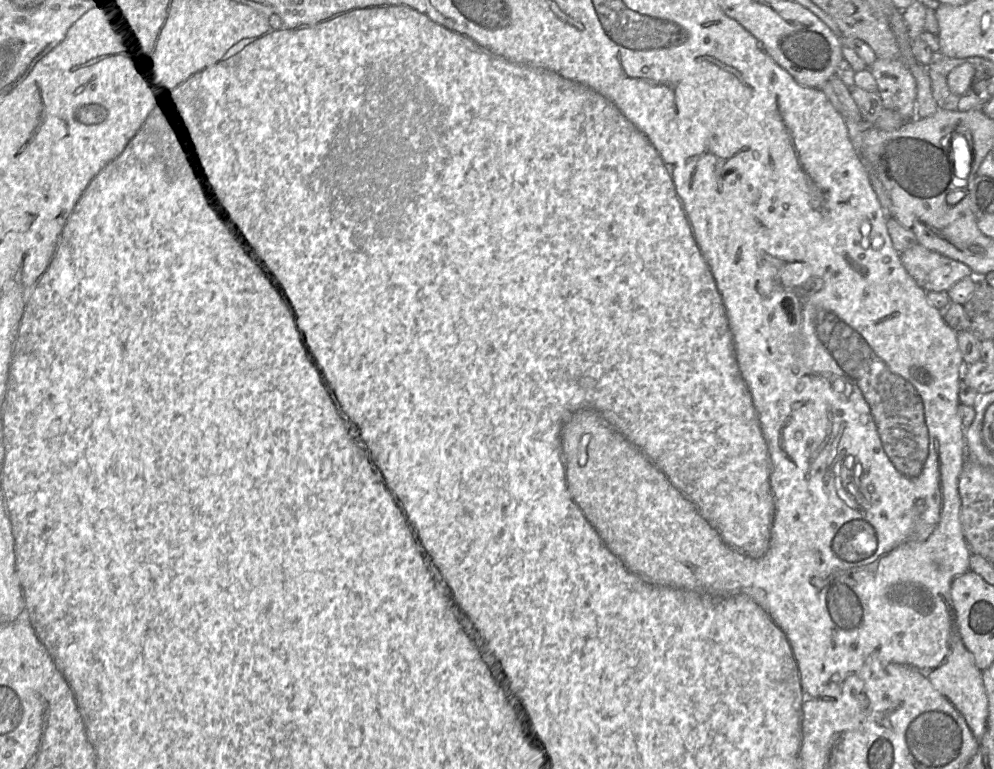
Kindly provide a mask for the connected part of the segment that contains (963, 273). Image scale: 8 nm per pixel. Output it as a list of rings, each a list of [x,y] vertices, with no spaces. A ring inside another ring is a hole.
[[[920,244],[902,252],[900,260],[907,273],[926,292],[948,291],[958,281],[974,276],[967,265]]]

